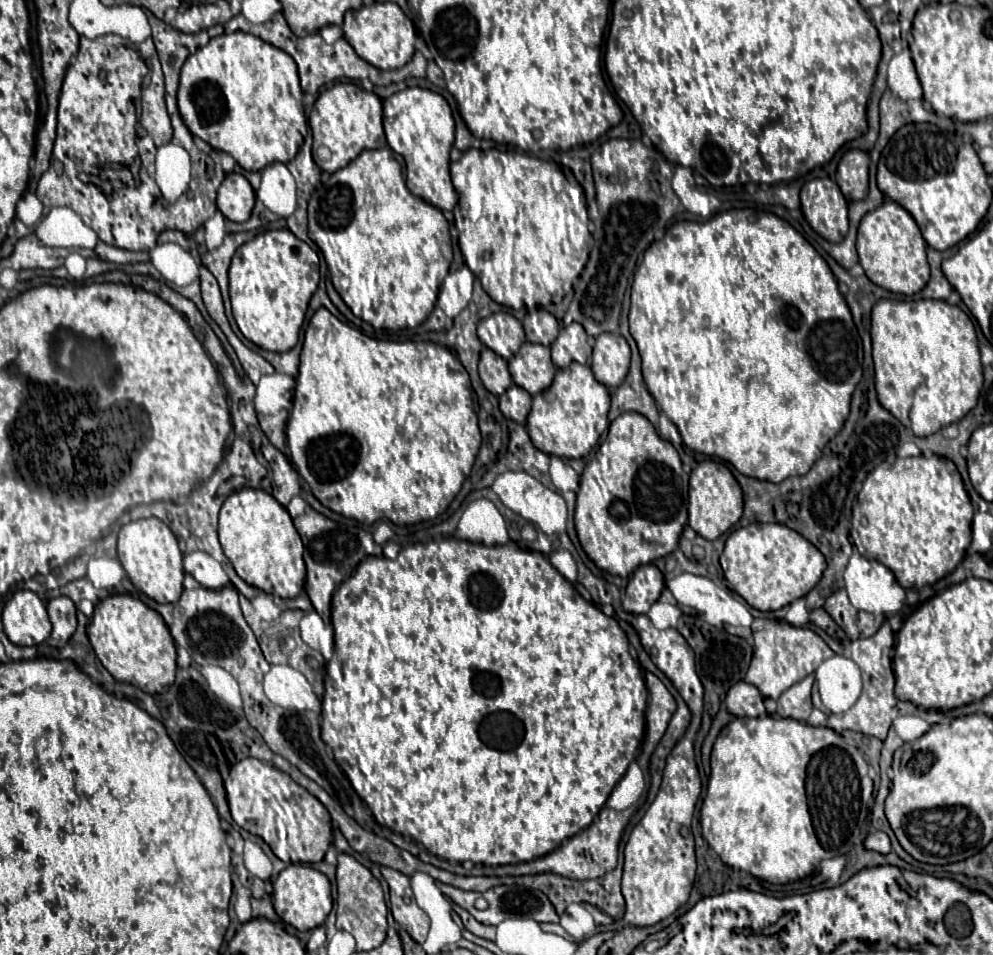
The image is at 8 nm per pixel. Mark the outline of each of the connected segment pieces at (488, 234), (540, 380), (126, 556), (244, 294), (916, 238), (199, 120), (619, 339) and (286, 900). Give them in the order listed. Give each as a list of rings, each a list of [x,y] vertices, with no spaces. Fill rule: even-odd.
[[[467,149],[459,161],[451,163],[451,179],[459,193],[459,201],[453,209],[459,247],[467,267],[481,281],[487,295],[495,303],[511,309],[527,307],[533,311],[541,305],[561,303],[589,257],[589,217],[579,183],[569,181],[555,161],[519,151],[503,153],[497,149]]]
[[[525,341],[521,349],[509,359],[509,373],[513,381],[531,395],[545,391],[551,385],[555,369],[557,367],[551,361],[549,347],[543,347],[539,343]]]
[[[157,517],[131,521],[117,535],[117,557],[131,583],[157,603],[173,603],[183,593],[183,553],[167,523]]]
[[[289,229],[263,231],[251,241],[243,243],[235,251],[229,267],[229,295],[233,305],[233,317],[239,331],[257,347],[267,351],[289,351],[299,341],[299,331],[305,319],[305,311],[311,295],[319,283],[319,255],[301,239],[297,239]]]
[[[887,199],[883,205],[879,205],[875,211],[869,211],[861,219],[857,233],[857,253],[865,275],[887,291],[915,295],[929,281],[929,263],[925,255],[927,243],[921,237],[921,231],[911,213],[891,199]]]
[[[243,31],[213,37],[205,47],[187,57],[181,69],[177,99],[181,117],[187,123],[189,131],[209,143],[213,149],[229,153],[247,171],[261,171],[275,161],[291,161],[303,143],[303,131],[307,131],[303,91],[293,57]]]
[[[603,333],[597,337],[593,347],[591,369],[595,379],[605,387],[619,387],[623,383],[631,361],[631,349],[623,335],[619,333]]]
[[[290,864],[273,881],[273,907],[275,907],[275,913],[285,923],[293,925],[299,931],[311,931],[325,921],[325,917],[333,907],[331,883],[321,871],[313,869],[308,864]]]

